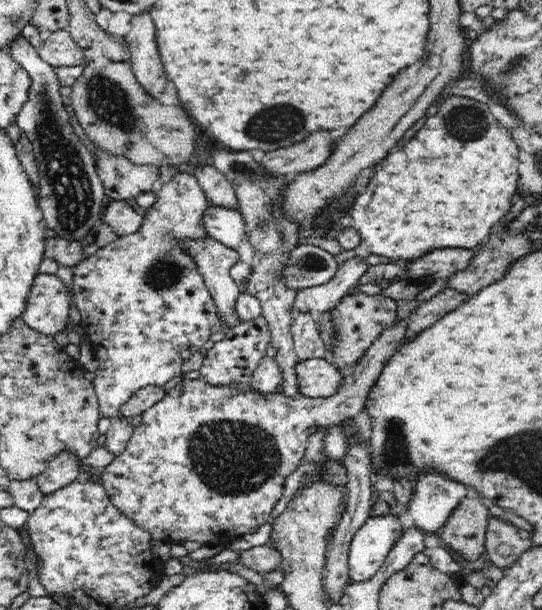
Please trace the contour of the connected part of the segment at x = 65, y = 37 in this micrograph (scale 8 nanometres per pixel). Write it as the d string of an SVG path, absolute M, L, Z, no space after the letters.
M62 29L45 35L38 50L39 57L51 66L79 66L86 59L82 48Z

